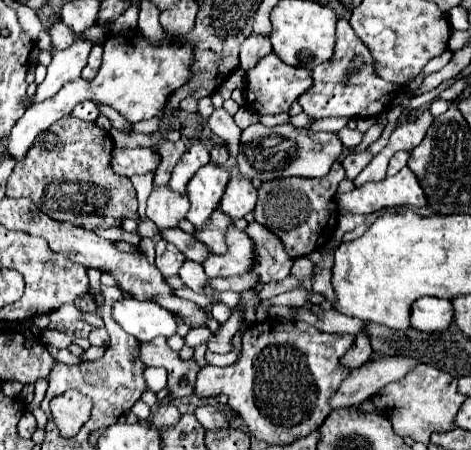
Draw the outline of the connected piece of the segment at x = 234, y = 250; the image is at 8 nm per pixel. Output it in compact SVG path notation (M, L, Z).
M236 227L230 229L230 237L226 237L226 243L230 245L226 255L212 255L202 263L204 271L210 279L244 275L256 263L254 241L246 235L246 231L240 231Z

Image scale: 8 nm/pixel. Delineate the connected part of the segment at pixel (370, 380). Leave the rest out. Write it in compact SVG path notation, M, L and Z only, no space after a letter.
M394 355L380 357L378 361L374 361L374 365L362 365L358 369L352 369L352 375L346 379L346 385L338 389L330 405L334 405L334 409L354 407L360 401L376 395L384 385L406 377L416 365L420 365L420 361L414 357Z

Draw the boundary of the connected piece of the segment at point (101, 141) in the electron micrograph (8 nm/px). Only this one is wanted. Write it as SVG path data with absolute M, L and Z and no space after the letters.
M66 115L60 121L56 121L46 133L38 135L38 141L34 141L34 145L30 147L30 153L26 153L24 161L20 161L14 167L12 175L8 177L6 195L8 197L28 197L48 217L54 217L56 221L62 221L62 223L80 225L86 231L122 227L124 219L138 221L138 213L136 213L138 203L136 203L134 185L126 177L116 175L114 169L110 167L112 149L114 149L114 143L112 143L110 133L102 131L100 127L96 127L90 121L82 121L78 117Z

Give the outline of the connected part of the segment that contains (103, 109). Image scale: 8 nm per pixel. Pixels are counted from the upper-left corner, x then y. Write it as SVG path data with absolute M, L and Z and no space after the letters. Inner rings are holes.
M98 105L98 109L100 114L106 116L111 124L112 127L124 132L132 131L132 125L124 119L115 109L112 109L110 106L102 106Z

